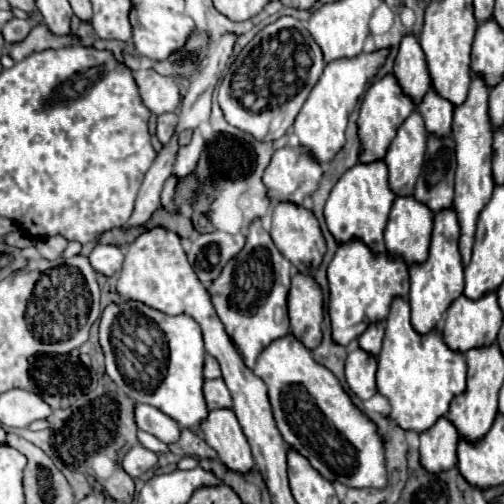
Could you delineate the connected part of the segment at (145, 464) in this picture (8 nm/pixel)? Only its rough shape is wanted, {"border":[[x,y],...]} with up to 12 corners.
{"border":[[134,447],[122,461],[130,477],[140,477],[158,463],[154,451]]}

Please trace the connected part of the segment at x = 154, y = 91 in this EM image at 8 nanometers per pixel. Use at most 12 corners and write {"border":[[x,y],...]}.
{"border":[[134,71],[144,105],[154,113],[180,107],[174,77]]}

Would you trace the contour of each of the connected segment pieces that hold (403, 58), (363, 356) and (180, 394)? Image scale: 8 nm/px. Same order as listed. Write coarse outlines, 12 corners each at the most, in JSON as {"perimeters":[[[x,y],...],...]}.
{"perimeters":[[[404,35],[394,61],[398,83],[422,99],[430,87],[416,35]],[[348,353],[346,381],[360,399],[376,395],[378,359]],[[110,303],[106,373],[184,429],[208,417],[188,315]]]}

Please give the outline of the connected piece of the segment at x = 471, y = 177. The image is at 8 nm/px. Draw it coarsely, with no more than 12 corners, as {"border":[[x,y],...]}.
{"border":[[474,77],[454,107],[460,253],[470,261],[478,211],[490,199],[488,85]]}

